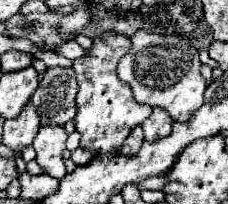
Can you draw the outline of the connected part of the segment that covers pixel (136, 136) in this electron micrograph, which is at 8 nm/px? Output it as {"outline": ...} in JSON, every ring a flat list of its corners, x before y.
{"outline":[[136,126,136,128,130,132,130,136,126,138,124,146,120,148,120,154,124,154,124,156,132,156,134,152,138,152,138,148,142,148,142,142,144,142,142,128,140,128,140,126]]}

